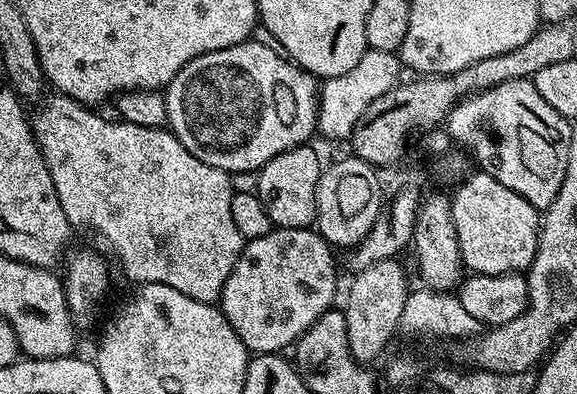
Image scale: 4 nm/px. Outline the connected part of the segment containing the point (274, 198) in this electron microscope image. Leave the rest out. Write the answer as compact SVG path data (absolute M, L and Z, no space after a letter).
M311 144L281 152L257 171L257 193L261 204L265 204L265 212L269 212L272 227L306 230L315 222L315 197L320 173L319 154Z

